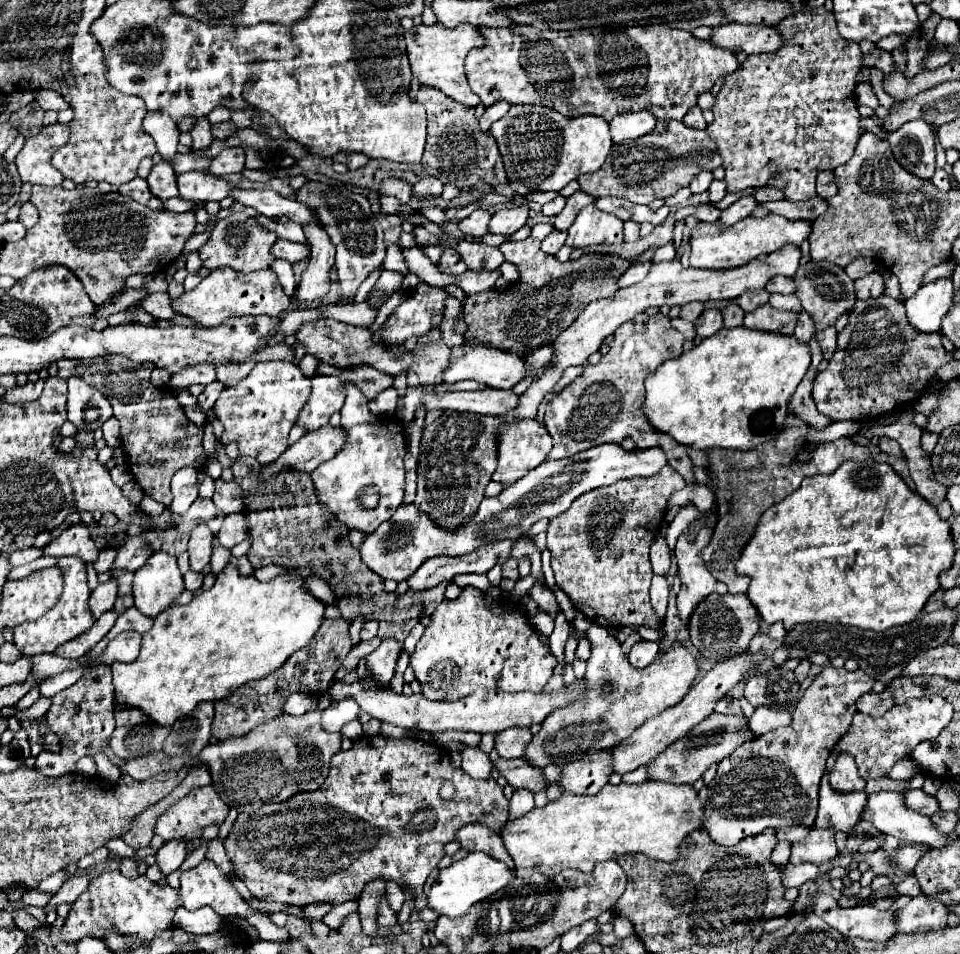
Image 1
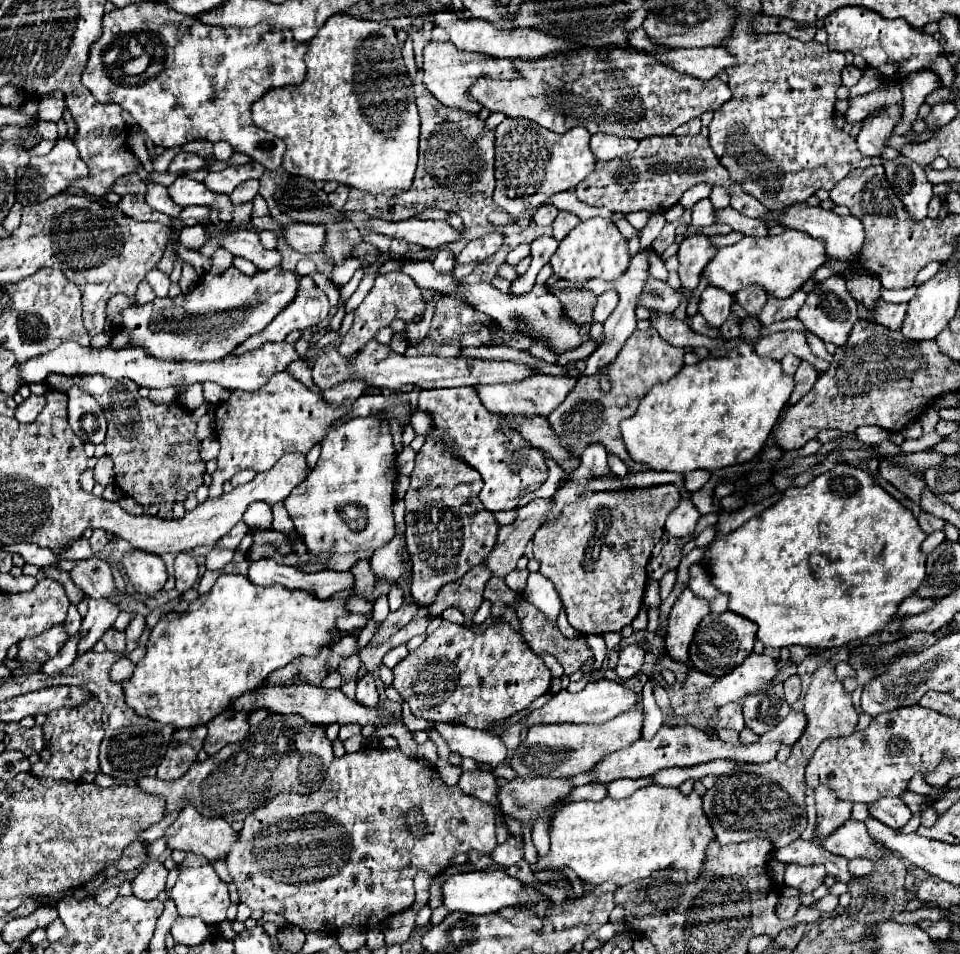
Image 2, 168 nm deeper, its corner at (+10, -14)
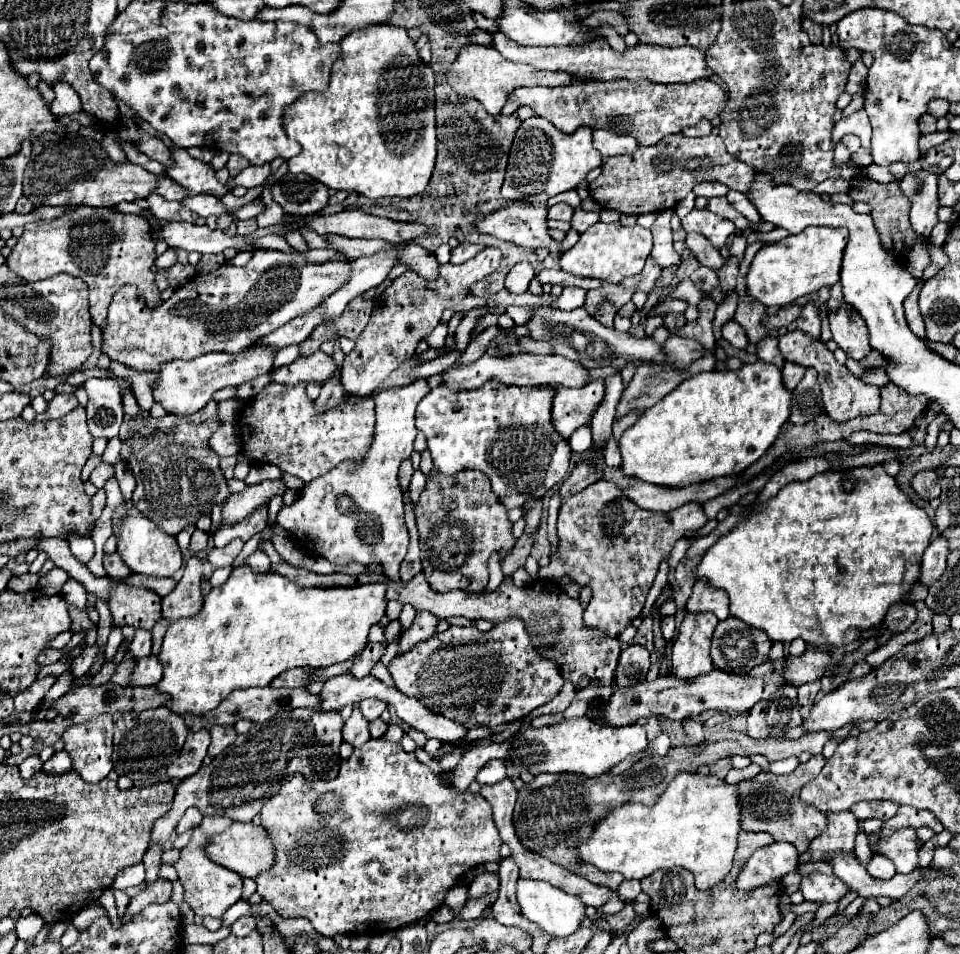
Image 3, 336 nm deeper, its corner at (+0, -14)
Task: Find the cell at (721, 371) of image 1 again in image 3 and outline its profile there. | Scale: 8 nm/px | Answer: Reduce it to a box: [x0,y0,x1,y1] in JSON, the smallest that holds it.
[619,359,793,487]

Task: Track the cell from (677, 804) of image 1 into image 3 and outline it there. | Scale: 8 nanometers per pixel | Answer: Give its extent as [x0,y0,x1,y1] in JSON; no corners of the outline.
[577,773,739,889]

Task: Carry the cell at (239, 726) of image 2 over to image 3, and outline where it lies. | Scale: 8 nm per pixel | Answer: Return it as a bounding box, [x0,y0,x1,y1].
[208,725,237,757]

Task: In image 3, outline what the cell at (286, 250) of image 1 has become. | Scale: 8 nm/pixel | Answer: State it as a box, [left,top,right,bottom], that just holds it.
[161,223,251,253]

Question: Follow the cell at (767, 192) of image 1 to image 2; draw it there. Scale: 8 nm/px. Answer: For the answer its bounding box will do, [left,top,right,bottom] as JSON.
[577,135,767,217]

